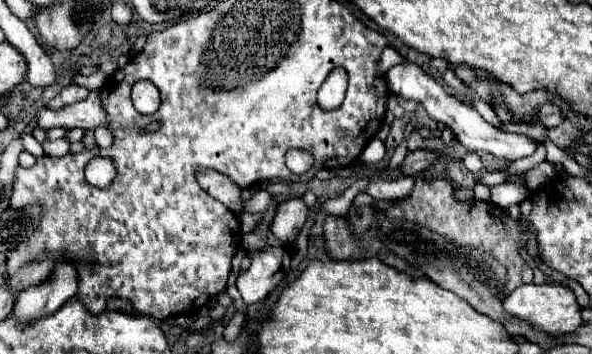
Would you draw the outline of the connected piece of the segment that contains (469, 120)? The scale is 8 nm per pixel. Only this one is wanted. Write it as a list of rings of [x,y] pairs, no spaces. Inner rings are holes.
[[[402,63],[402,65],[396,65],[392,67],[388,73],[386,73],[386,81],[388,81],[388,87],[392,89],[392,93],[404,97],[404,99],[412,99],[412,101],[418,101],[424,105],[424,109],[428,111],[428,115],[444,125],[450,125],[456,139],[462,141],[470,151],[486,151],[486,153],[492,153],[494,157],[498,159],[506,159],[506,161],[516,161],[516,159],[522,159],[522,157],[528,157],[536,151],[536,141],[532,141],[530,137],[526,135],[516,135],[516,133],[508,133],[508,131],[502,131],[502,129],[496,129],[494,125],[486,123],[478,111],[470,105],[464,105],[462,101],[458,101],[456,97],[448,95],[444,91],[444,87],[440,83],[436,83],[434,77],[430,77],[428,73],[424,73],[418,65],[414,63]]]

